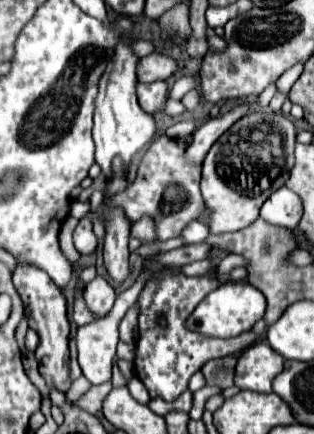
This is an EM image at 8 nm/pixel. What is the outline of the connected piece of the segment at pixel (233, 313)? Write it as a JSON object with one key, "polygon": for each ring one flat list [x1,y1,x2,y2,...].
{"polygon":[[226,282,212,290,192,312,192,316,186,320,186,328,206,336,216,336,216,338,230,338,238,336,246,330,250,330,266,312,266,298,264,294,254,288,248,282]]}

